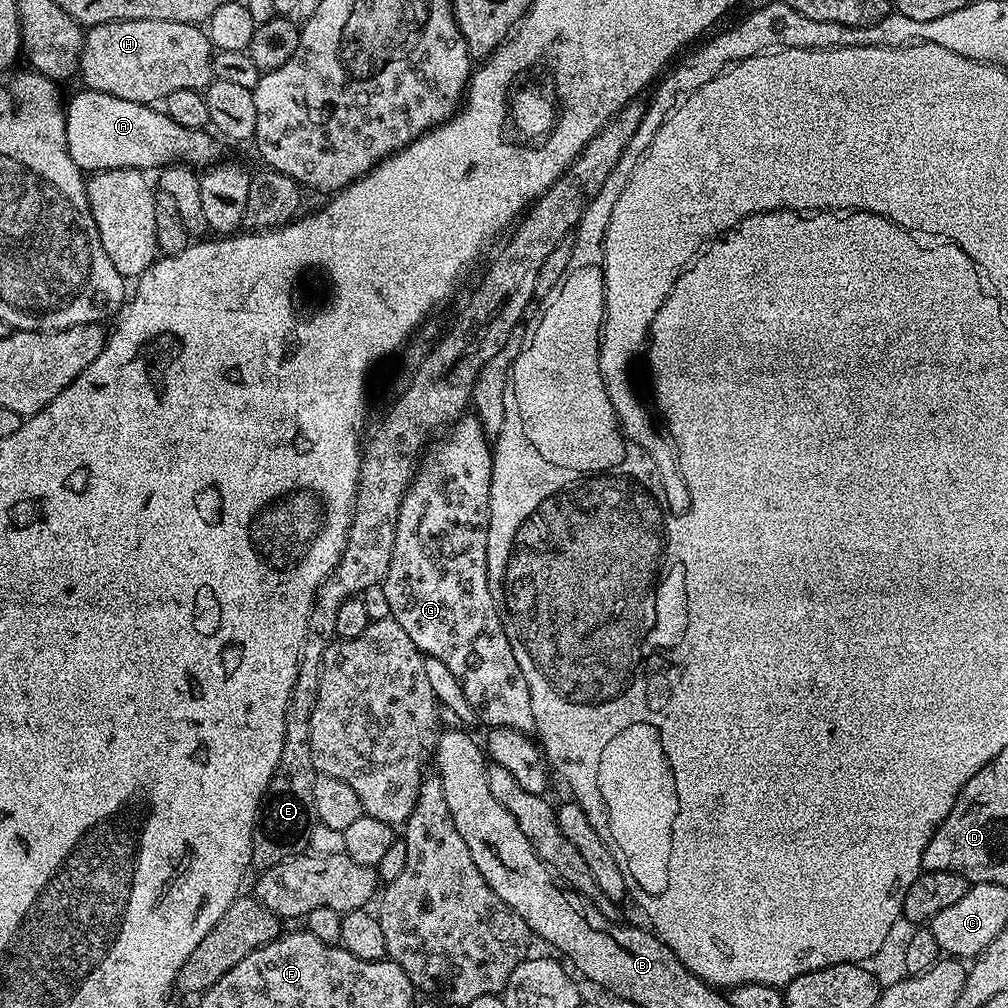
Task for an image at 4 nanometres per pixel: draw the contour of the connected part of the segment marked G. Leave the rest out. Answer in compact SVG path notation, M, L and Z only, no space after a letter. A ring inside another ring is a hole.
M474 414L461 416L444 434L445 436L436 445L433 443L423 453L418 464L418 471L413 475L412 481L409 482L408 489L404 492L404 497L400 503L390 570L384 575L382 581L386 599L392 612L391 619L396 620L398 626L402 626L402 630L406 630L406 634L410 634L410 642L414 642L414 646L418 646L418 650L423 652L425 657L438 658L438 662L443 662L450 669L450 674L454 674L454 678L458 678L458 682L462 686L462 694L466 694L470 706L475 708L476 720L479 723L484 723L484 726L488 728L509 728L510 730L531 733L535 729L536 723L534 722L534 710L530 706L530 690L526 686L526 678L518 666L518 658L514 658L514 650L506 638L502 613L497 608L496 600L492 597L492 591L488 585L488 507L490 506L493 445Z

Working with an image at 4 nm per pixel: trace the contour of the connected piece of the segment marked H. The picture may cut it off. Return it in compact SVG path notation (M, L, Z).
M161 20L106 22L85 31L78 76L84 79L85 89L156 106L174 90L199 92L207 88L214 79L213 51L207 31L195 24Z

